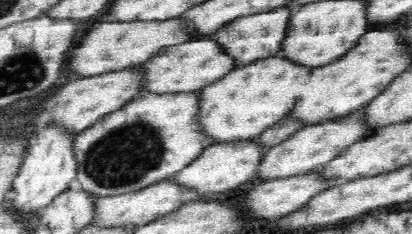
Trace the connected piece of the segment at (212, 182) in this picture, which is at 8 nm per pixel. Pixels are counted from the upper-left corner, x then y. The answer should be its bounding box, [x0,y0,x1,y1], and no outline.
[172,140,263,199]

